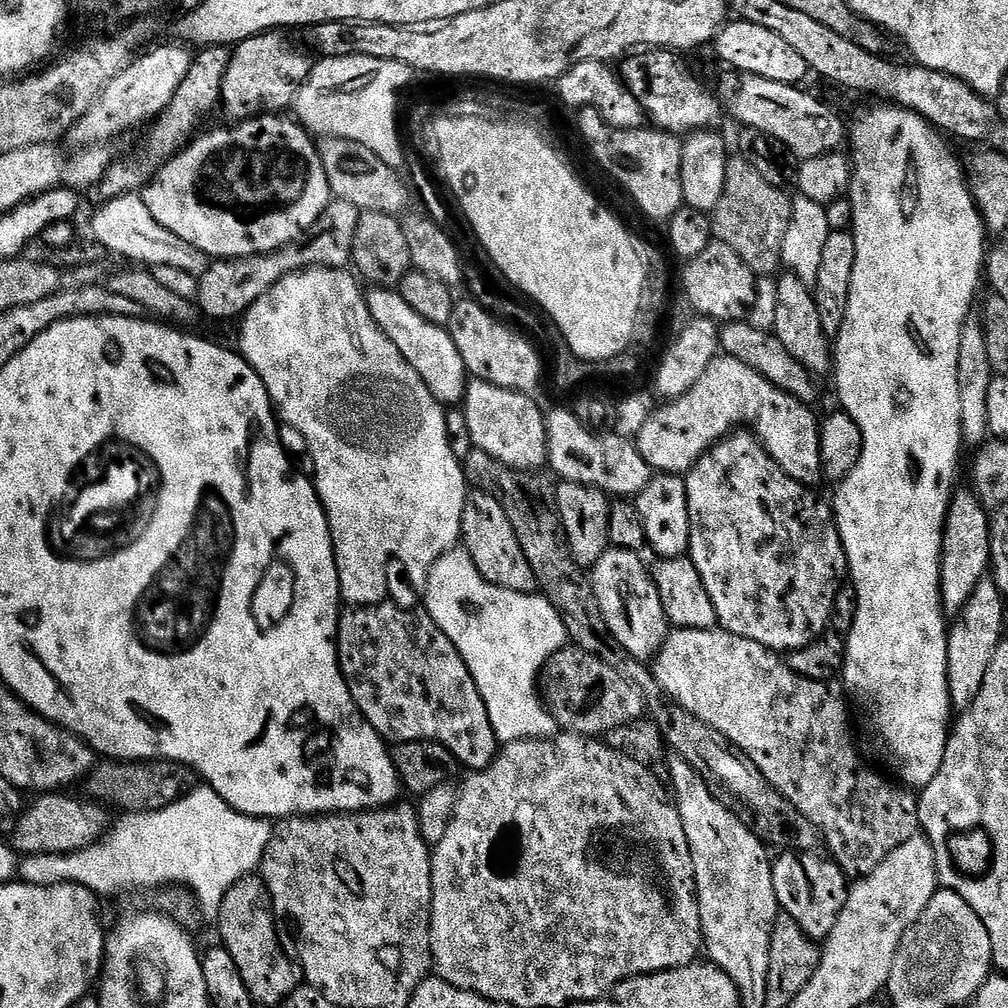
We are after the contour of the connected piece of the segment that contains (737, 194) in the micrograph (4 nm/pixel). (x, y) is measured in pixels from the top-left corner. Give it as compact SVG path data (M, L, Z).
M743 155L727 159L724 195L711 215L711 235L718 242L732 248L756 276L770 276L781 265L785 232L792 220L792 200L777 185L766 182Z

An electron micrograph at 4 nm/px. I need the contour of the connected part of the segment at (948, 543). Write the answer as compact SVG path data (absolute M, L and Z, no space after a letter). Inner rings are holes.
M957 487L948 504L948 517L944 523L944 541L940 555L940 593L944 599L944 615L956 618L972 596L978 581L985 577L992 558L990 512L971 487Z

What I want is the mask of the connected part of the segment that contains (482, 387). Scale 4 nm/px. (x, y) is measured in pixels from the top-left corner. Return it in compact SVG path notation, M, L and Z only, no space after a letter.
M473 379L464 393L463 408L465 408L462 408L462 415L468 424L473 445L511 468L543 469L540 467L548 464L548 421L545 413L543 411L540 413L539 406L532 400L535 399L523 392L512 392L509 388L499 388L484 380Z

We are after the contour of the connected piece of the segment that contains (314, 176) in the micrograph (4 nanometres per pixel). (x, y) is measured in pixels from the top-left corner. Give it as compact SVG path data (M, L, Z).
M265 114L237 123L232 128L220 128L217 132L208 132L205 136L197 135L187 146L180 149L175 156L171 157L159 169L160 176L156 176L152 180L152 185L142 192L146 206L150 210L150 214L154 214L154 218L162 226L166 226L166 230L170 230L170 234L178 234L178 238L182 238L182 242L190 242L190 246L194 246L198 250L202 250L209 258L219 258L221 260L237 260L243 256L267 256L268 253L284 248L288 244L299 241L316 223L317 213L321 211L320 196L316 191L326 184L326 177L322 171L322 161L317 145L312 145L309 129L301 126L295 119L287 120L284 114Z

